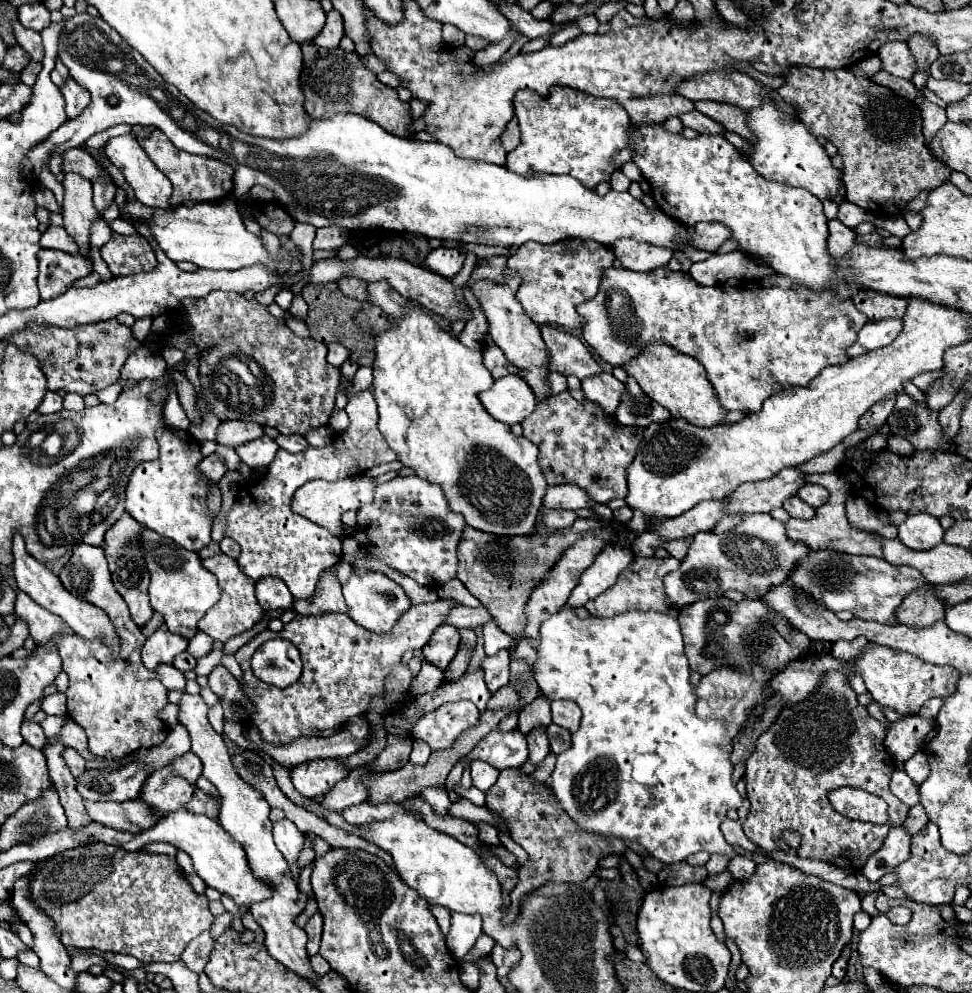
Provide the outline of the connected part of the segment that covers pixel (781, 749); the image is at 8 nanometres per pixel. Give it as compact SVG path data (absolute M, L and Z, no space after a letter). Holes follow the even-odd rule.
M828 672L816 696L810 696L810 700L804 700L800 704L786 706L780 712L774 726L770 726L768 732L764 732L758 738L756 750L746 760L744 780L750 800L750 814L742 824L744 834L764 850L788 850L788 844L782 840L782 836L786 832L798 832L802 838L802 844L796 850L798 856L832 862L840 868L860 870L866 864L866 860L882 848L884 838L888 836L888 828L902 824L908 816L908 806L900 802L888 786L896 766L892 762L892 756L884 752L884 732L884 726L878 720L874 720L864 706L858 704L856 692L850 688L846 678L840 672ZM842 786L862 788L874 796L880 796L888 804L888 824L876 826L872 822L850 820L838 814L828 800L828 792Z

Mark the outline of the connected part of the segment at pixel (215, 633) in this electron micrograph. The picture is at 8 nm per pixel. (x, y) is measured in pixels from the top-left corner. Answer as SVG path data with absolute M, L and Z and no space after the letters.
M218 554L218 556L212 556L212 558L206 558L202 560L204 568L210 570L216 578L218 578L218 586L222 590L222 596L220 600L214 604L214 608L210 608L206 612L206 616L200 618L198 622L198 630L210 634L214 640L220 640L220 642L228 642L232 636L236 634L242 634L244 630L250 630L256 622L262 620L264 616L264 610L260 608L256 596L254 596L254 580L248 578L240 568L238 568L238 562L234 558L228 558L224 554Z

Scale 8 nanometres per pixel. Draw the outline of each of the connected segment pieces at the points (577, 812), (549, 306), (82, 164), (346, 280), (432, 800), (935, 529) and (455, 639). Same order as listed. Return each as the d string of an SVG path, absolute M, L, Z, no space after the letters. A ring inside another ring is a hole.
M620 546L604 548L596 556L596 560L584 570L584 574L580 576L580 582L571 592L569 600L562 610L552 614L540 626L540 646L538 646L536 664L532 666L534 668L534 680L538 682L538 686L544 692L544 696L558 696L558 698L574 700L580 706L580 710L582 710L582 722L580 722L580 728L572 734L572 746L566 752L556 756L556 766L554 766L554 772L550 776L550 788L556 794L558 802L562 804L562 808L566 810L566 814L582 830L598 834L598 836L616 836L616 838L622 838L622 840L638 842L640 846L644 846L644 850L648 850L654 858L662 860L664 864L682 862L690 854L696 854L700 850L706 850L708 854L716 854L716 852L718 854L728 854L732 858L736 852L732 850L732 846L724 846L724 834L720 832L720 824L726 818L726 812L730 808L738 810L742 806L742 796L738 794L738 790L736 790L736 786L732 782L732 770L734 770L734 764L732 764L732 738L728 736L728 728L726 728L724 720L720 720L720 718L702 720L696 714L696 700L698 698L696 698L696 688L690 684L690 664L688 664L688 658L684 654L684 642L682 642L678 618L668 614L668 612L654 612L654 610L648 610L648 612L642 612L642 610L638 610L638 612L624 612L624 614L618 614L614 618L594 618L594 616L590 616L586 620L580 620L580 618L574 616L573 609L576 606L583 605L583 603L585 605L588 600L595 598L598 594L614 585L618 574L632 562L632 558L634 558L634 554L632 554L632 550L628 546L626 548L620 548ZM638 754L658 754L664 760L662 766L656 770L656 778L658 778L656 784L648 786L648 784L634 782L634 778L632 778L632 758L636 758Z
M568 238L554 244L526 242L514 256L508 258L508 266L518 270L522 276L516 296L532 322L538 326L558 324L566 328L582 328L584 318L576 312L576 306L598 292L604 266L612 268L614 260L616 256L610 246L592 240Z
M72 148L68 152L64 152L64 164L62 164L62 172L76 172L82 174L88 180L96 180L96 178L104 178L106 174L102 172L102 168L98 166L98 162L82 148Z
M344 276L338 280L338 288L342 290L342 294L346 294L348 298L356 298L356 300L368 300L366 294L366 282L356 278L356 276Z
M428 786L428 788L422 788L420 790L420 796L434 808L434 812L448 814L450 798L448 798L446 786Z
M912 514L898 526L898 538L912 550L928 550L942 542L944 528L938 518L928 514Z
M442 624L440 628L434 630L432 638L422 648L422 656L426 660L432 660L432 664L440 664L440 668L444 670L444 668L448 668L448 664L456 656L458 644L460 644L458 630L448 624Z

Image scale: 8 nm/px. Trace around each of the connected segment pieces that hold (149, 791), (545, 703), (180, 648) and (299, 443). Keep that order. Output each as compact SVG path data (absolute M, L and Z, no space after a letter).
M164 766L152 772L152 776L148 776L140 792L140 800L162 818L164 814L170 814L176 808L186 806L192 798L192 792L192 784L180 780L178 776L168 776L168 766Z
M538 696L536 700L532 700L532 704L528 704L528 708L522 708L518 718L518 730L522 734L528 734L538 726L548 726L550 722L552 722L550 700Z
M162 624L144 644L142 648L142 664L148 670L154 670L158 664L172 664L174 656L184 652L188 646L188 640L180 634L174 634L168 630L166 624Z
M278 434L278 436L276 436L276 444L278 444L282 450L288 450L288 452L292 452L292 454L298 454L298 452L302 452L302 450L308 446L308 442L304 440L304 436L300 436L300 434L288 434L288 436Z

